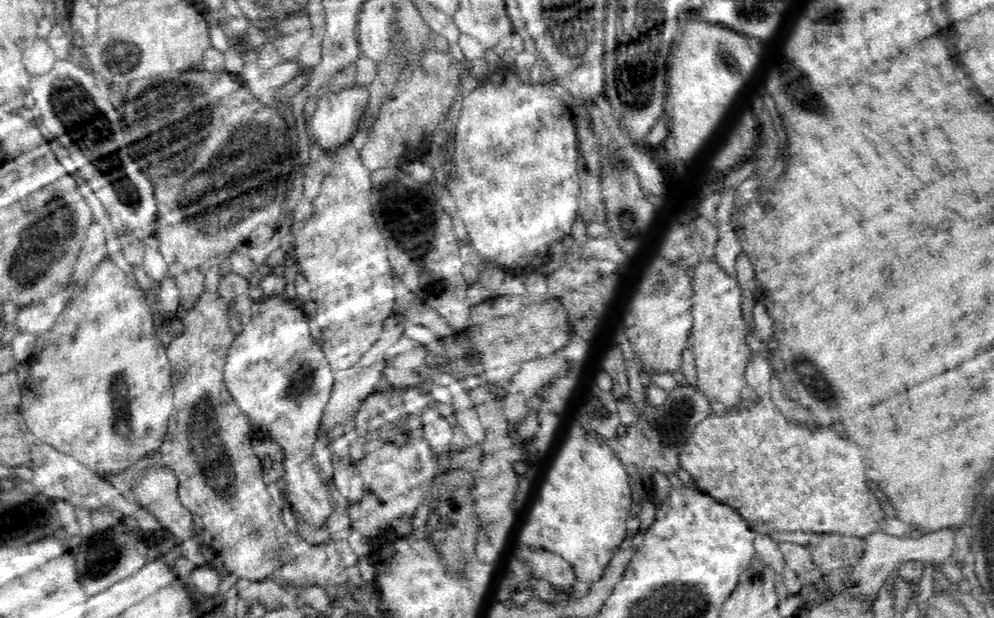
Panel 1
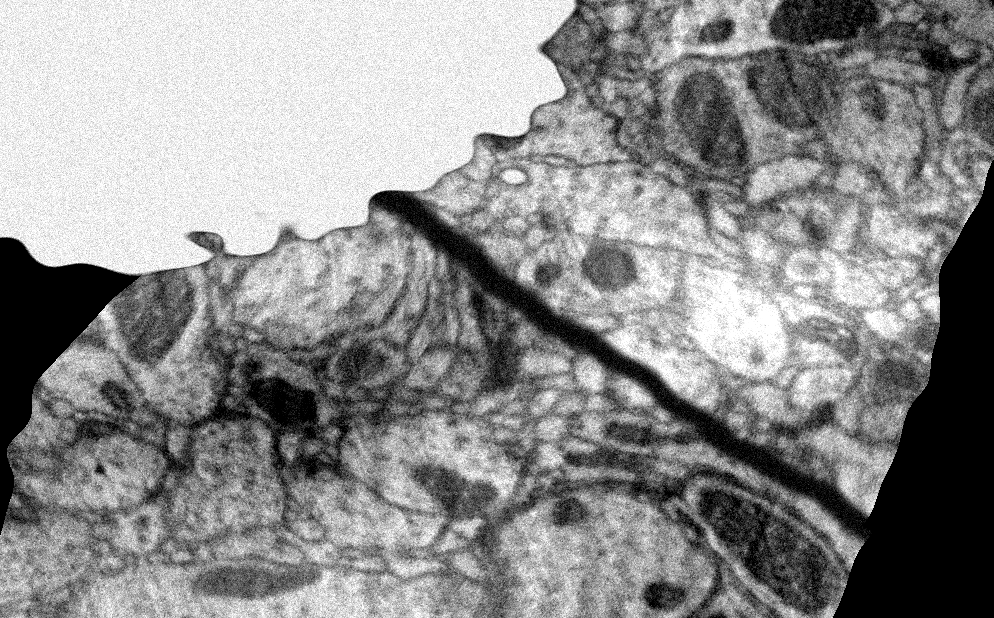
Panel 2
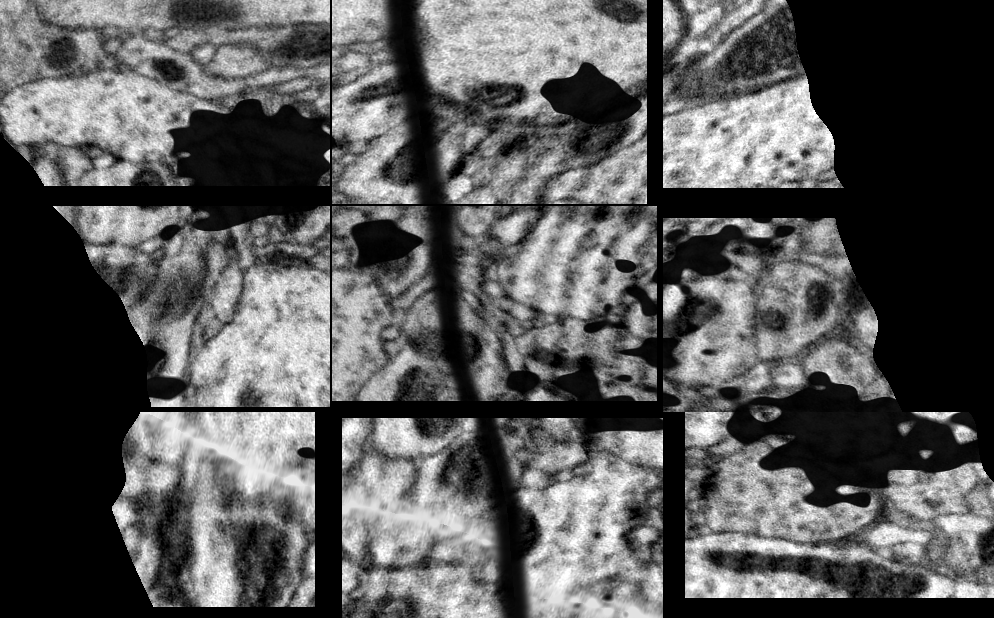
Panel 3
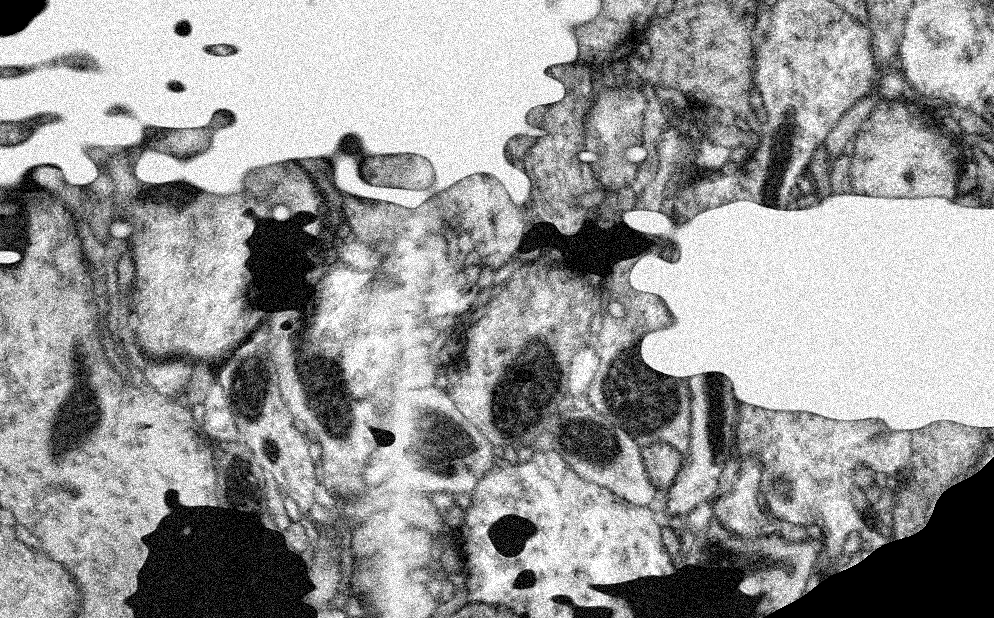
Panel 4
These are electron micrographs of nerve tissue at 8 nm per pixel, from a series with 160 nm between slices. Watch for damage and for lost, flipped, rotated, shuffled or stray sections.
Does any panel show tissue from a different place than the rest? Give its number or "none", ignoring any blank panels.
none

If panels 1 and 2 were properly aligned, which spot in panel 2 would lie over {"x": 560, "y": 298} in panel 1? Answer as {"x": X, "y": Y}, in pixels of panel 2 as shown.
{"x": 526, "y": 335}

